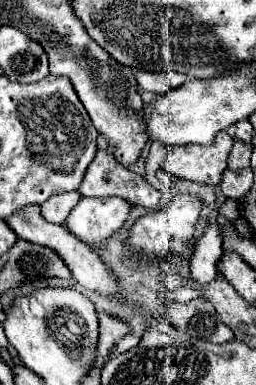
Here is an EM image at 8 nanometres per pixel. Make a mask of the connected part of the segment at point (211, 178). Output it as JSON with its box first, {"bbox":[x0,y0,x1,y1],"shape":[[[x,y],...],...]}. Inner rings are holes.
{"bbox":[162,133,231,185],"shape":[[[217,133],[213,145],[183,145],[169,151],[162,169],[179,179],[219,185],[221,173],[227,169],[227,157],[231,151],[231,135]]]}

